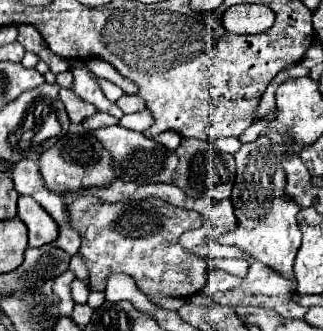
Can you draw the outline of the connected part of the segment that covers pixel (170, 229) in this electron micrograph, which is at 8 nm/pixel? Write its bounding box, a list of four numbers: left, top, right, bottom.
[71,197,209,297]

